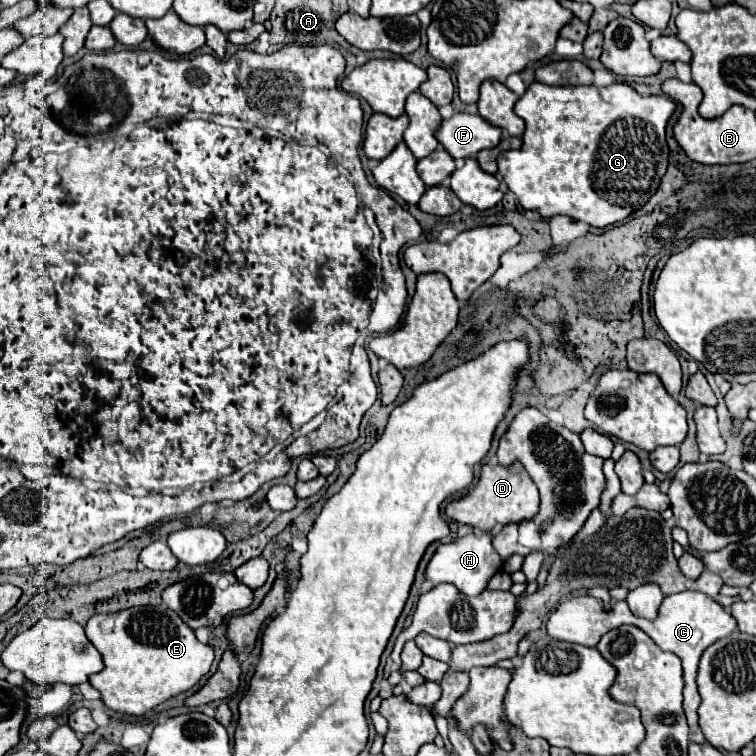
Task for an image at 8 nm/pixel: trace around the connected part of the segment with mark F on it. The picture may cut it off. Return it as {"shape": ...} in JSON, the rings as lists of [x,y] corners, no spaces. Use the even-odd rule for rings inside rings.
{"shape":[[[455,112],[449,120],[441,122],[435,138],[455,160],[459,160],[475,156],[485,148],[495,148],[501,140],[501,130],[479,114]]]}

